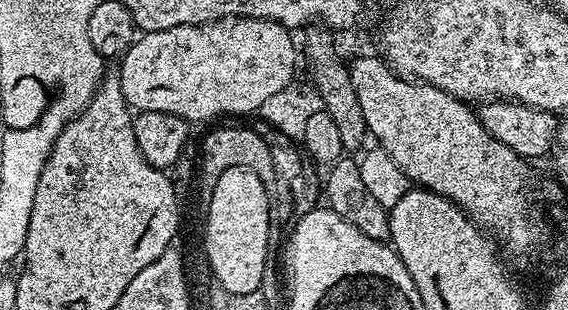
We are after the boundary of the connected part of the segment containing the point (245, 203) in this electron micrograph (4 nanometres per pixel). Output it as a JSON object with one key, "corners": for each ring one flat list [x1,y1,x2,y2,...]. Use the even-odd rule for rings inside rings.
{"corners":[[230,167,214,187,213,198,206,206,208,227,204,230,204,250,208,253,208,266,216,277,215,285,226,292,245,294,261,289,263,265,267,258,267,232,270,229,268,198,262,180,246,167]]}

